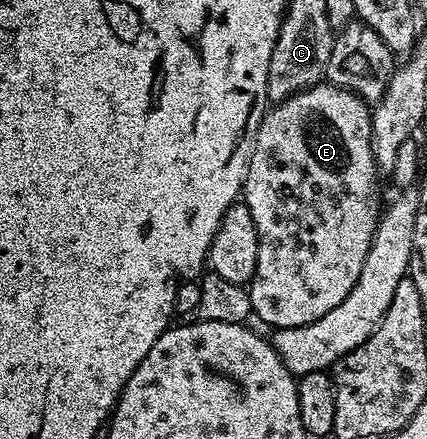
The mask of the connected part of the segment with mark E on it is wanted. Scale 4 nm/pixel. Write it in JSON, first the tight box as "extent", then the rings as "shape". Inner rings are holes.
{"extent":[243,82,379,330],"shape":[[[320,82],[291,97],[287,97],[281,103],[274,103],[266,111],[259,130],[255,134],[253,153],[251,154],[249,169],[245,175],[245,187],[243,189],[243,203],[251,210],[251,218],[255,218],[255,230],[259,238],[257,275],[253,277],[247,288],[254,317],[258,316],[263,323],[270,324],[270,329],[273,330],[303,326],[315,322],[315,318],[323,318],[323,314],[327,314],[327,310],[335,310],[335,306],[339,306],[339,302],[343,302],[343,298],[347,298],[347,294],[351,294],[351,286],[355,286],[355,282],[363,270],[367,250],[371,250],[371,242],[377,229],[379,219],[377,176],[379,177],[379,169],[377,163],[373,160],[373,117],[371,108],[354,92],[349,92],[346,88],[338,88],[335,84]]]}

